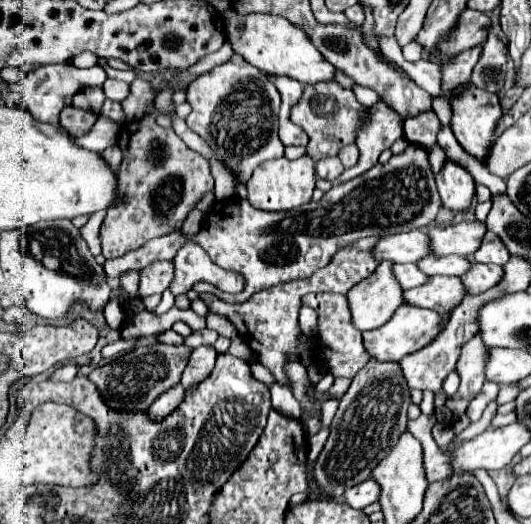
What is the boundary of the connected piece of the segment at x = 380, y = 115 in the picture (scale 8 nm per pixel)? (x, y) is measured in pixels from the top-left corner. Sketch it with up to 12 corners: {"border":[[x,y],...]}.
{"border":[[385,103],[367,109],[355,145],[359,163],[335,183],[369,171],[403,135],[403,119]]}

